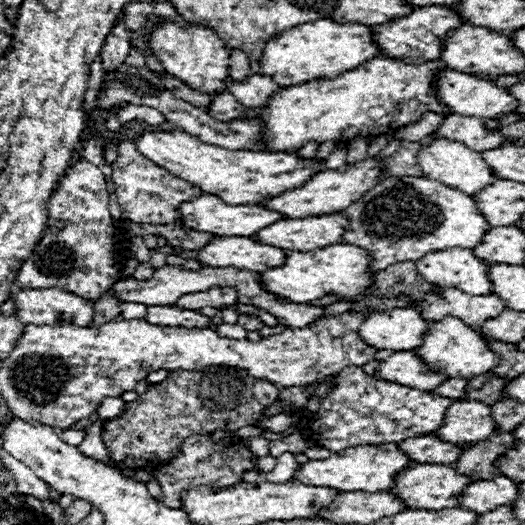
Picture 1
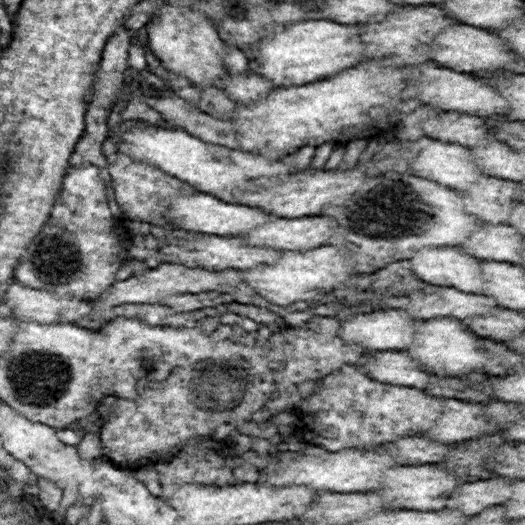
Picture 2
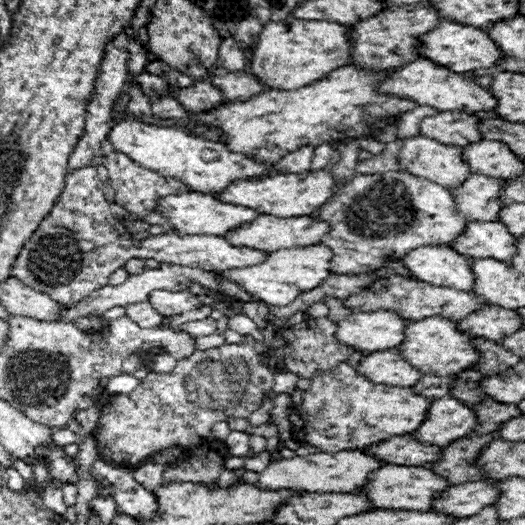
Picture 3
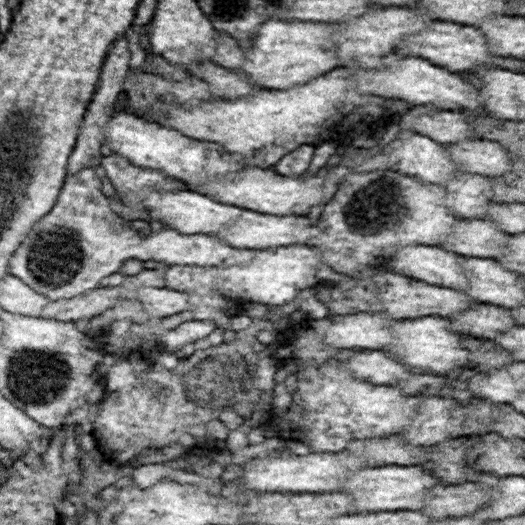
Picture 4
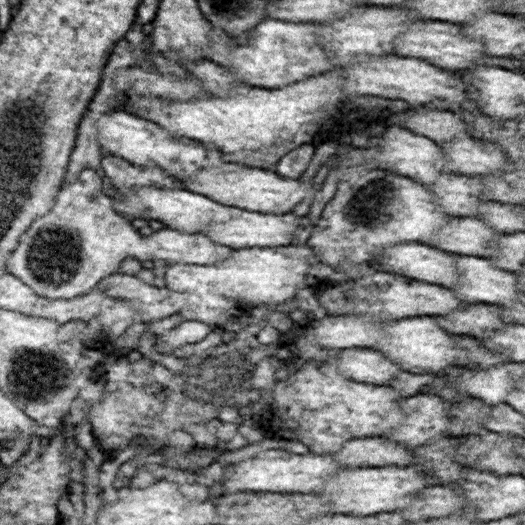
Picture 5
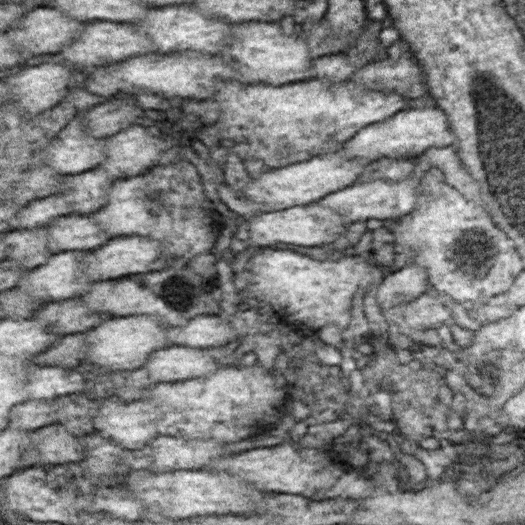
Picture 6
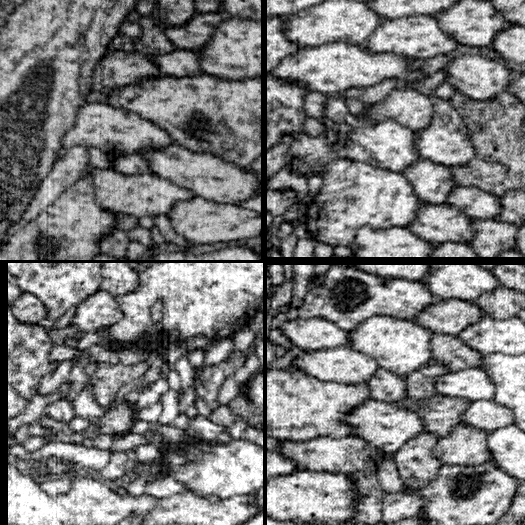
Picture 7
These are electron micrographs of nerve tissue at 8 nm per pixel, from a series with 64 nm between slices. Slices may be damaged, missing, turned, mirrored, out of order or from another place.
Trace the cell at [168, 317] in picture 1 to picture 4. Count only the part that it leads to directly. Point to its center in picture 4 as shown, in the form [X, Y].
[128, 310]

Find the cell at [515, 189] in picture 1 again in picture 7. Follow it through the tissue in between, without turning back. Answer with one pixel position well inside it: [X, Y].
[432, 183]

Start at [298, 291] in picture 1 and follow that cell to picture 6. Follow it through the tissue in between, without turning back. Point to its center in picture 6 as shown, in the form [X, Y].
[307, 294]

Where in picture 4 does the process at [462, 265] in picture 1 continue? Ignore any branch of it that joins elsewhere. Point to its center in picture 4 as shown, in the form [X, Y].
[435, 266]

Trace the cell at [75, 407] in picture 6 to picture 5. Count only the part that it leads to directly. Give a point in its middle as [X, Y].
[468, 417]

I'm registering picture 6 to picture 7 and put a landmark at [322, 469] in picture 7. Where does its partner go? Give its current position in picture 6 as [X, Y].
[206, 467]

